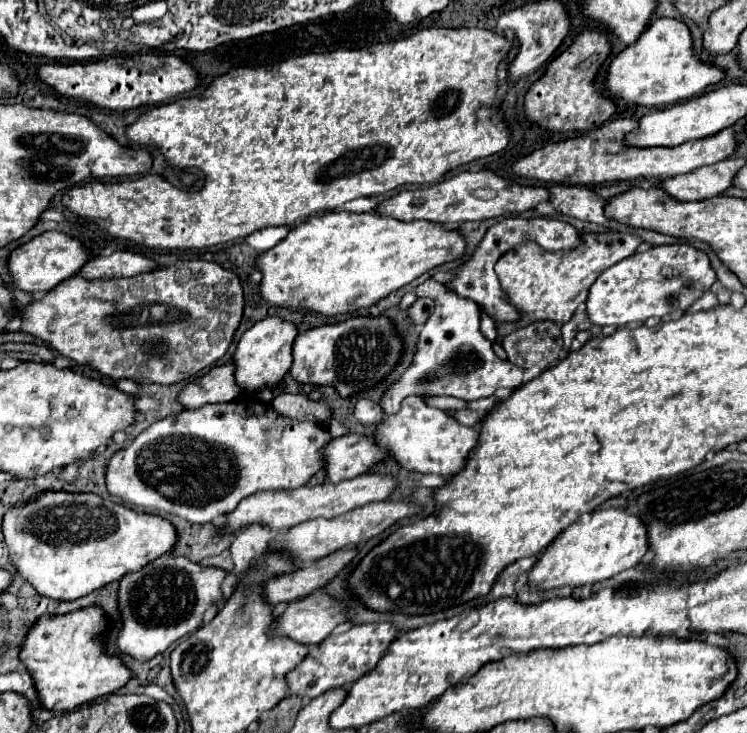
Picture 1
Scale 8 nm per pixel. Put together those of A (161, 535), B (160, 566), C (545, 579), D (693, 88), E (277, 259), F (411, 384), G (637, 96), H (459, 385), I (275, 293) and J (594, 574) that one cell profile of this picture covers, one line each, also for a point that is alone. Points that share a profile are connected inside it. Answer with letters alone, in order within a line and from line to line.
A
B
C J
D G
E I
F H

